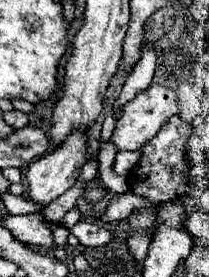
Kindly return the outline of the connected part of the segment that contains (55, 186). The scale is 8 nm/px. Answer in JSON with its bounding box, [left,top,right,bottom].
[26,132,88,208]

